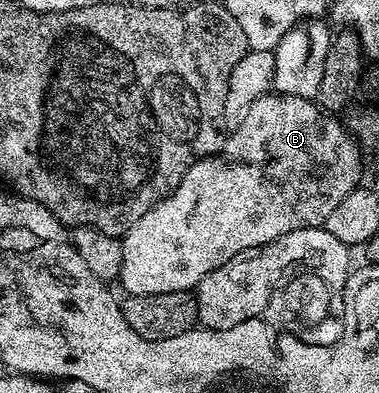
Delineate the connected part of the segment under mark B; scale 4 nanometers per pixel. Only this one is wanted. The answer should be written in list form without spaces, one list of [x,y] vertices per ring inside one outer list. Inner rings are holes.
[[[278,92],[262,94],[260,98],[253,100],[241,124],[230,131],[222,150],[214,154],[212,158],[202,158],[201,161],[193,163],[189,172],[185,172],[179,187],[168,198],[161,200],[153,208],[149,208],[149,212],[145,212],[145,216],[141,216],[141,220],[137,220],[137,224],[133,224],[133,228],[129,228],[127,233],[122,235],[123,255],[121,256],[121,272],[117,279],[118,285],[123,285],[128,295],[176,294],[182,290],[191,292],[198,287],[199,281],[205,275],[221,268],[221,264],[229,264],[229,260],[233,260],[239,254],[269,244],[285,236],[285,232],[297,232],[301,228],[310,226],[323,226],[329,212],[333,212],[333,208],[337,208],[337,204],[341,204],[341,200],[345,200],[345,196],[349,196],[349,192],[353,192],[360,185],[359,177],[363,174],[363,158],[359,153],[361,153],[359,143],[347,131],[342,121],[334,113],[320,108],[312,99],[298,98]]]

